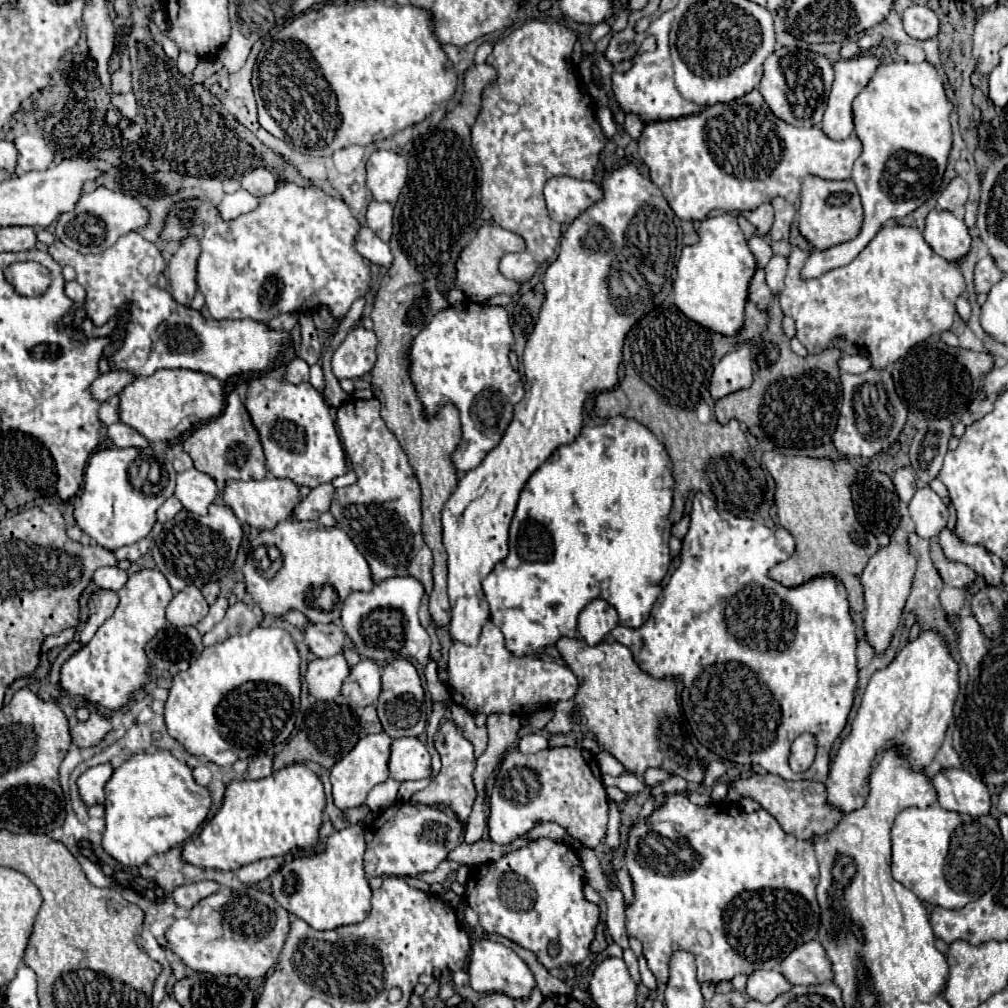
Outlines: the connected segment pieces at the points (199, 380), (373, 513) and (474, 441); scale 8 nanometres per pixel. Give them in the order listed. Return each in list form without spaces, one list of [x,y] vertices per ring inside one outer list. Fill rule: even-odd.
[[[161,369],[149,377],[135,377],[119,393],[119,419],[141,433],[149,443],[169,443],[199,421],[223,411],[223,387],[213,375],[191,369]]]
[[[349,399],[337,409],[337,429],[345,455],[357,473],[357,483],[335,489],[331,501],[331,515],[337,521],[359,553],[371,567],[375,583],[389,577],[415,577],[425,587],[425,597],[419,607],[419,621],[423,627],[431,623],[427,609],[429,593],[433,589],[431,551],[421,535],[421,491],[415,473],[407,461],[395,435],[387,429],[379,415],[379,399]]]
[[[463,301],[461,305],[447,307],[439,311],[433,321],[415,337],[411,347],[411,379],[429,415],[435,415],[445,401],[453,401],[461,417],[461,447],[451,453],[453,467],[461,473],[475,469],[485,455],[495,449],[513,419],[513,407],[523,399],[523,379],[509,363],[509,351],[513,343],[513,331],[507,319],[507,311],[495,305],[483,305],[473,301]]]

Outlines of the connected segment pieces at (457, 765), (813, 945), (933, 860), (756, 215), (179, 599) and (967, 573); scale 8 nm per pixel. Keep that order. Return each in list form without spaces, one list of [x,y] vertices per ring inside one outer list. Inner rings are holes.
[[[447,719],[437,735],[435,735],[435,749],[441,755],[441,771],[439,775],[421,791],[417,791],[411,801],[421,803],[421,805],[443,805],[449,807],[461,823],[467,821],[473,801],[475,801],[475,791],[473,791],[473,771],[475,771],[475,755],[473,755],[473,745],[463,737],[459,727],[453,723],[453,719]]]
[[[817,941],[795,947],[781,961],[781,973],[791,985],[819,985],[833,979],[825,949]]]
[[[929,805],[925,809],[909,807],[897,815],[891,841],[893,877],[931,905],[961,909],[987,893],[1001,877],[1003,839],[999,823],[991,815],[981,817],[979,829],[979,819],[945,811],[939,805]]]
[[[769,203],[757,207],[755,211],[751,211],[749,215],[745,215],[749,223],[755,225],[755,229],[759,231],[759,235],[767,235],[771,225],[773,225],[773,207]]]
[[[185,587],[167,605],[167,621],[175,627],[197,625],[209,611],[201,591],[197,587]]]
[[[931,541],[931,559],[933,559],[933,565],[935,565],[935,569],[939,571],[943,583],[949,585],[949,587],[963,589],[963,587],[967,587],[969,583],[973,583],[975,577],[977,577],[977,573],[975,573],[971,567],[967,567],[967,565],[963,565],[963,563],[949,561],[949,559],[943,555],[941,545],[935,543],[935,541]]]

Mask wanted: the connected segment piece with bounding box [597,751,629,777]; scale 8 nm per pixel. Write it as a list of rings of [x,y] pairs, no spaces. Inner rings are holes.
[[[601,751],[601,753],[597,755],[597,763],[599,763],[599,767],[601,767],[603,773],[609,773],[609,775],[613,775],[613,777],[619,777],[619,775],[623,775],[623,773],[629,773],[615,757],[609,755],[607,751]]]

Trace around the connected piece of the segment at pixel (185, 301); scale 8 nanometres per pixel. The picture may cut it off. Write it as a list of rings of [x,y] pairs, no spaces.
[[[185,239],[169,261],[169,285],[171,295],[179,305],[189,307],[197,293],[197,239]]]

